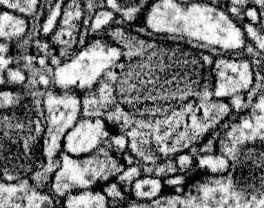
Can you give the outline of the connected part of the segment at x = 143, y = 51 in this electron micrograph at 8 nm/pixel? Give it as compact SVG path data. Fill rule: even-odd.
M119 25L107 29L105 37L111 43L123 47L123 59L117 63L117 67L111 67L101 77L93 93L81 95L81 115L99 117L109 125L111 131L123 133L129 139L129 153L139 161L157 165L165 159L173 159L179 153L189 151L193 145L201 145L205 141L205 135L209 135L223 119L227 119L227 113L231 113L227 101L213 97L213 57L209 53L195 51L185 45L151 41Z

